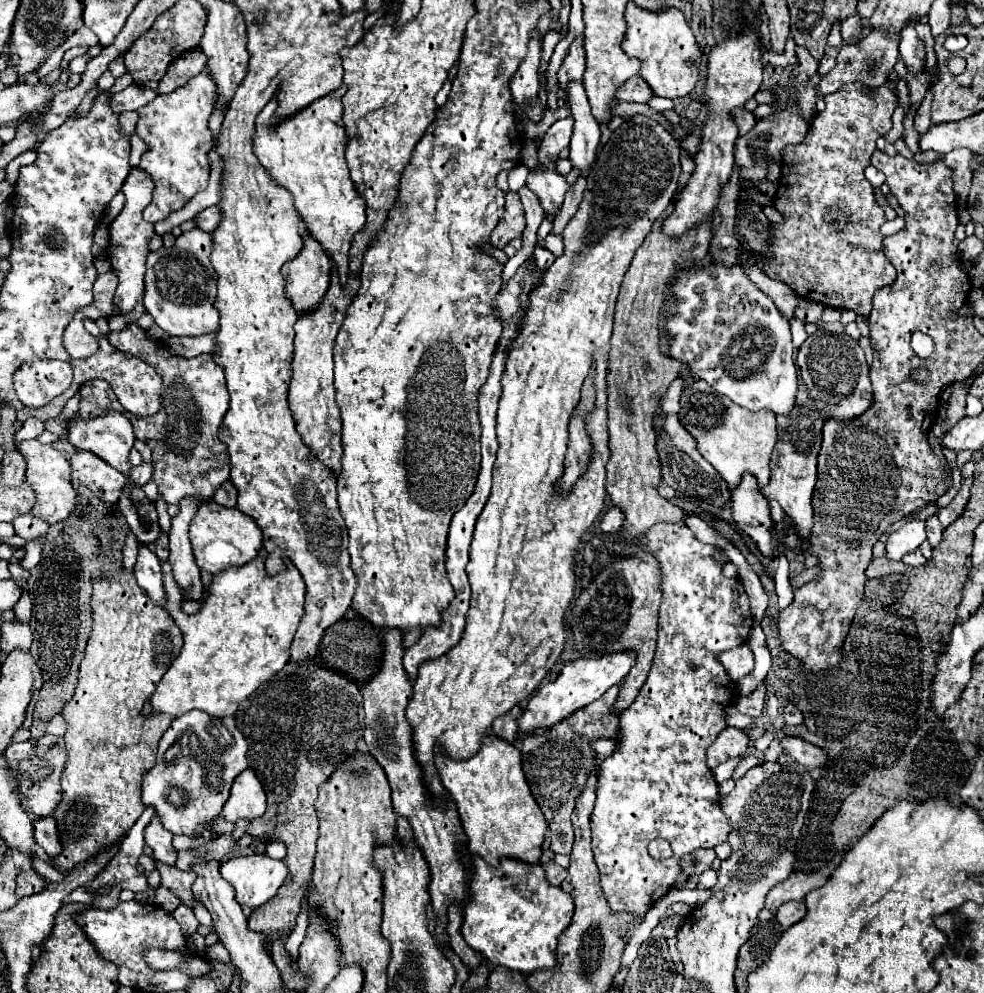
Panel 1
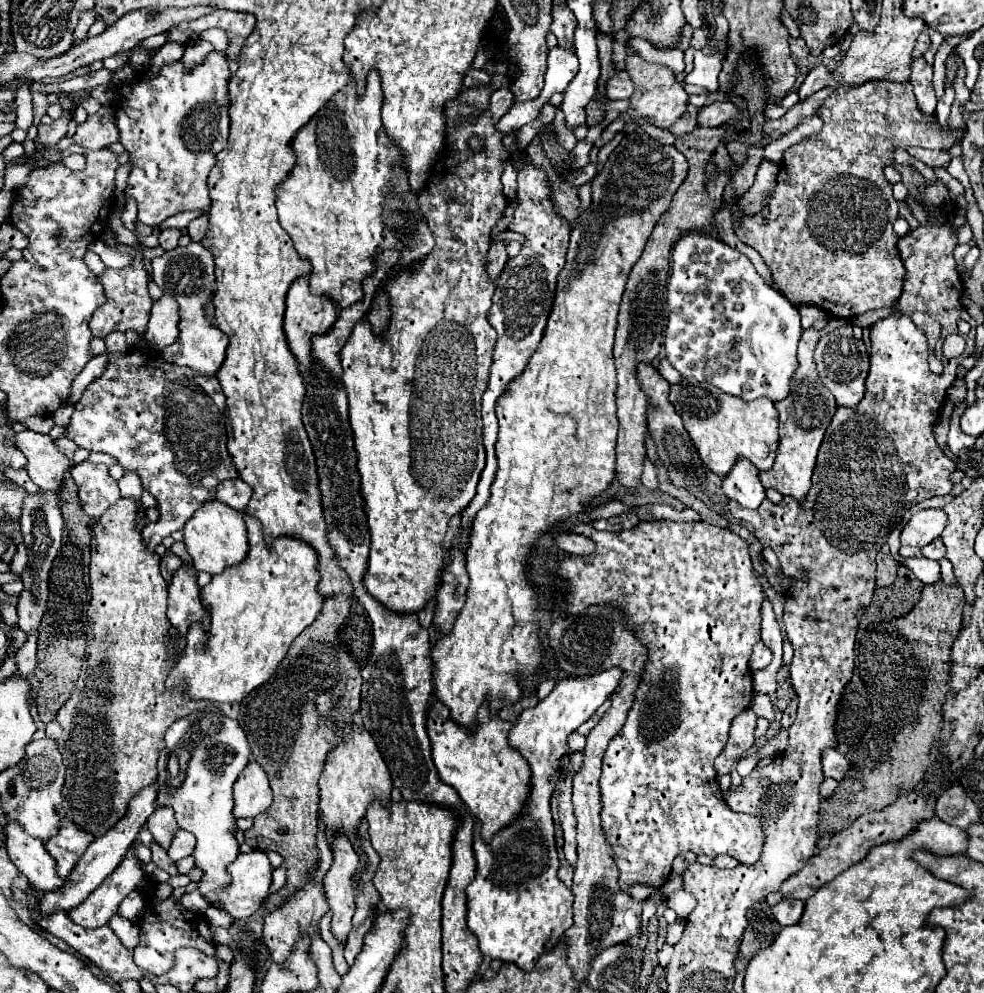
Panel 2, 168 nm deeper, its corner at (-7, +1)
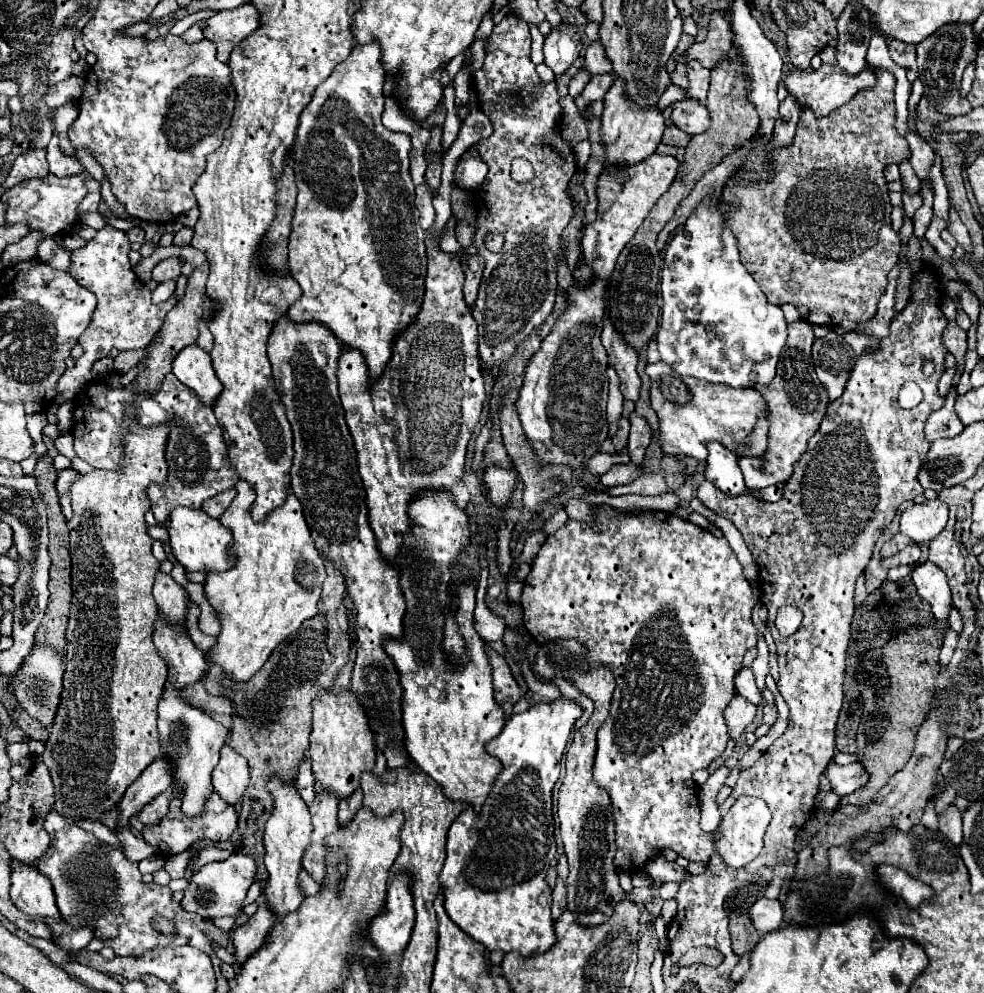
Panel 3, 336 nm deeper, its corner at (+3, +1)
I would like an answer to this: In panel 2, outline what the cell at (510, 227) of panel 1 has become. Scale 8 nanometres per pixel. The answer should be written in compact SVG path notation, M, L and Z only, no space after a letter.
M503 242L491 244L489 256L487 256L487 264L485 264L485 266L487 266L487 272L489 272L489 280L497 280L497 276L501 274L505 262L507 262L505 244L503 244Z

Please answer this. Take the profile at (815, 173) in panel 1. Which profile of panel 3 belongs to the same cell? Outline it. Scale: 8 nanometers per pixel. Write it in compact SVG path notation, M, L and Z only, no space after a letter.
M877 70L879 72L879 84L875 84L873 88L859 92L845 108L837 108L835 112L831 112L829 116L817 118L815 112L807 106L803 106L801 112L801 120L797 124L797 132L793 138L793 144L789 146L779 146L773 150L771 162L773 164L773 178L771 180L755 180L755 182L747 182L741 184L741 180L731 180L725 190L723 190L723 202L727 204L727 224L731 228L731 232L737 238L737 248L741 254L741 262L743 266L749 270L749 274L759 282L761 290L765 292L767 300L771 304L783 304L789 302L793 306L797 306L799 314L803 320L811 322L811 324L825 324L825 326L837 326L843 320L851 320L851 322L865 322L869 318L875 316L877 312L877 302L883 296L885 288L887 288L887 274L889 270L897 264L899 258L899 234L893 232L891 228L891 202L889 202L889 190L887 180L883 176L883 170L887 164L891 162L901 162L905 158L909 158L909 146L907 140L897 132L895 128L895 102L893 102L893 88L895 88L895 76L889 74L887 70Z

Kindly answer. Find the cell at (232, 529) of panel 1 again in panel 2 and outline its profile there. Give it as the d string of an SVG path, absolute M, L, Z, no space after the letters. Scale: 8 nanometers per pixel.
M217 500L203 504L201 508L195 510L195 514L187 520L183 528L183 542L193 560L193 566L209 574L219 574L223 568L239 564L247 556L247 550L249 550L243 514L235 512L233 508Z

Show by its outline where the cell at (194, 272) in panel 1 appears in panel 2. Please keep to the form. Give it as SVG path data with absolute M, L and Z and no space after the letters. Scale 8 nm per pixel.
M191 242L187 248L175 248L165 252L163 256L155 258L153 262L153 280L159 288L163 288L165 294L171 294L179 302L179 340L163 348L161 358L165 362L173 362L179 366L187 366L197 374L203 376L215 376L225 360L225 348L227 348L227 336L213 324L207 322L203 304L211 298L213 284L215 284L215 264L211 252L201 242Z

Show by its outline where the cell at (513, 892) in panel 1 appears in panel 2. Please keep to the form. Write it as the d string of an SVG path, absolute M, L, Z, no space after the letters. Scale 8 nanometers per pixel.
M611 668L595 676L559 680L545 700L521 712L521 716L517 718L515 726L509 732L509 746L519 750L531 768L531 794L529 794L529 800L523 804L523 810L519 814L521 818L501 828L491 838L491 842L485 842L481 838L479 824L475 824L473 854L477 860L477 868L475 868L473 882L465 890L467 926L479 938L479 948L485 956L499 958L503 962L513 962L521 970L529 972L535 966L537 958L543 952L549 952L565 934L565 930L573 924L573 892L565 888L565 884L561 884L561 880L557 878L559 856L555 848L555 824L551 816L551 796L555 792L559 760L567 754L567 736L573 734L583 722L587 722L595 714L595 710L611 696L611 692L617 688L621 680L621 674L623 674L621 668Z

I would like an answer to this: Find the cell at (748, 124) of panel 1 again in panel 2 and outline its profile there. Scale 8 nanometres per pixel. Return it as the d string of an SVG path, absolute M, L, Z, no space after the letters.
M715 100L697 112L697 126L701 128L717 128L729 120L741 122L741 112L727 100Z

